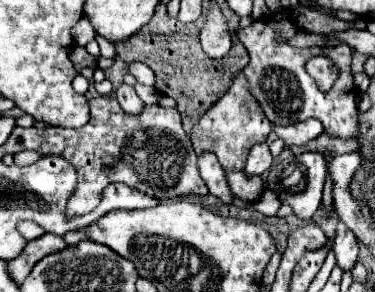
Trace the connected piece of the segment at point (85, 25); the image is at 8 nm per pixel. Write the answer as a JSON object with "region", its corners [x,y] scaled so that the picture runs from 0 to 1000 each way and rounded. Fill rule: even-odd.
{"region":[[[216,62],[195,103],[189,103],[189,123],[200,137],[205,158],[227,158],[232,144],[243,144],[253,130],[253,110],[248,110],[248,89],[237,89],[237,68],[232,62]]]}

